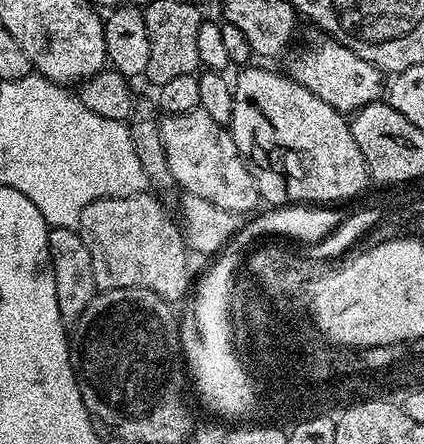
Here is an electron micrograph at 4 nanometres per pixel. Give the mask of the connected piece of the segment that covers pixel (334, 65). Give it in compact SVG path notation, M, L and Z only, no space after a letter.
M317 34L317 39L312 39L308 47L301 51L292 49L287 52L288 59L287 74L295 83L300 83L314 97L322 97L326 105L341 113L355 113L360 108L377 102L385 94L386 79L380 68L370 65L370 61L362 61L358 53L350 53L346 45L330 35Z

